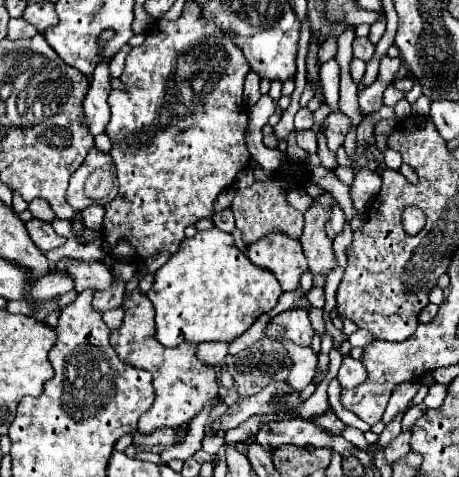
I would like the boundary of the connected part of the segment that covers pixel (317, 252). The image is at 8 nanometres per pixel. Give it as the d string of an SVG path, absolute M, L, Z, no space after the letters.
M324 192L322 196L318 196L314 200L314 206L304 214L306 226L304 226L300 244L302 244L304 256L308 260L308 270L314 276L318 276L318 274L326 276L330 270L334 270L338 266L334 250L332 250L332 240L324 232L326 206L330 206L332 200L334 200L332 194Z

